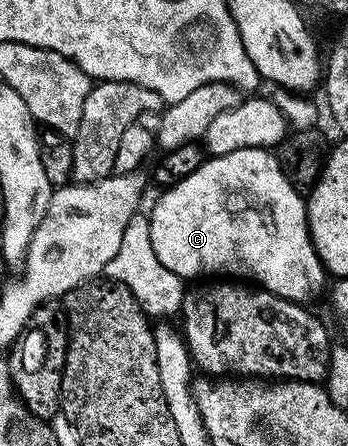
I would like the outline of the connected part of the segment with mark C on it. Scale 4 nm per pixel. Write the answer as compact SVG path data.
M259 146L239 148L235 152L227 152L218 158L210 157L208 160L202 161L201 167L198 170L191 172L185 178L176 179L172 185L173 187L154 204L153 211L147 214L150 224L151 246L155 250L155 256L159 258L159 262L163 264L164 268L177 273L184 280L197 278L200 274L209 274L205 276L221 276L224 275L221 273L226 270L229 273L226 275L232 276L234 279L248 280L250 283L256 284L260 289L270 290L275 296L286 298L288 302L299 302L302 304L308 303L308 298L315 297L321 289L322 291L326 289L327 280L325 282L325 278L327 279L327 271L321 264L321 257L317 255L316 248L313 247L313 241L309 235L309 222L305 219L306 199L302 197L297 187L291 185L287 180L287 176L283 176L283 172L277 163L276 153Z

